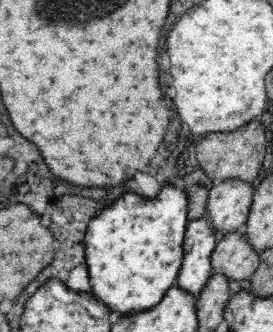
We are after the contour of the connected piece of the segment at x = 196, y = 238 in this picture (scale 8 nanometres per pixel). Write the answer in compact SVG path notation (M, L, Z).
M204 215L187 224L184 235L184 256L177 278L177 285L191 295L205 287L212 275L211 256L219 240L210 221Z

